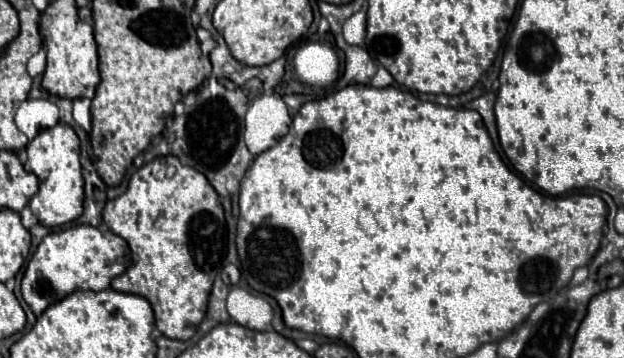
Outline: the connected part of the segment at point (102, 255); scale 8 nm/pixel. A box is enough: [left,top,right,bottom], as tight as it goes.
[21,224,129,316]

